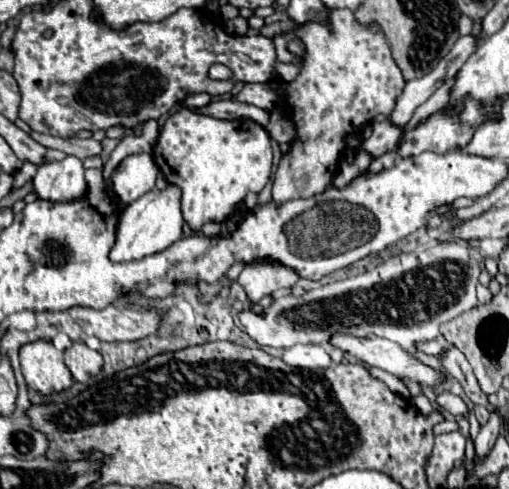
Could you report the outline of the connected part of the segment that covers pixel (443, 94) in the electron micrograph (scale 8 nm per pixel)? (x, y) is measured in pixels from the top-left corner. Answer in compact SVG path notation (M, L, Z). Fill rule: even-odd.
M454 78L446 80L422 106L418 106L414 116L404 126L404 132L406 132L406 128L414 128L414 124L420 124L422 120L426 120L426 116L432 116L434 112L440 112L446 106L446 100L450 100L450 88L452 86L454 86Z

